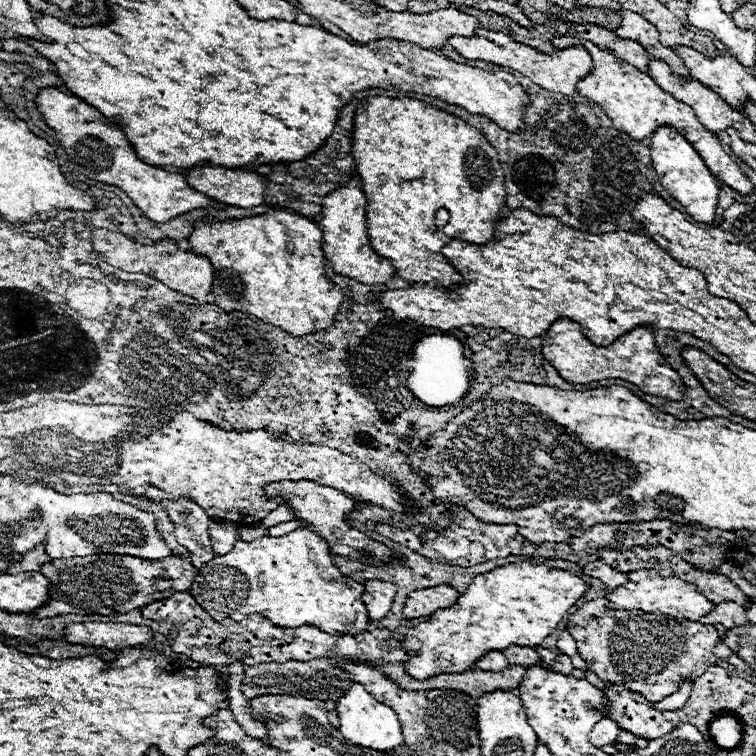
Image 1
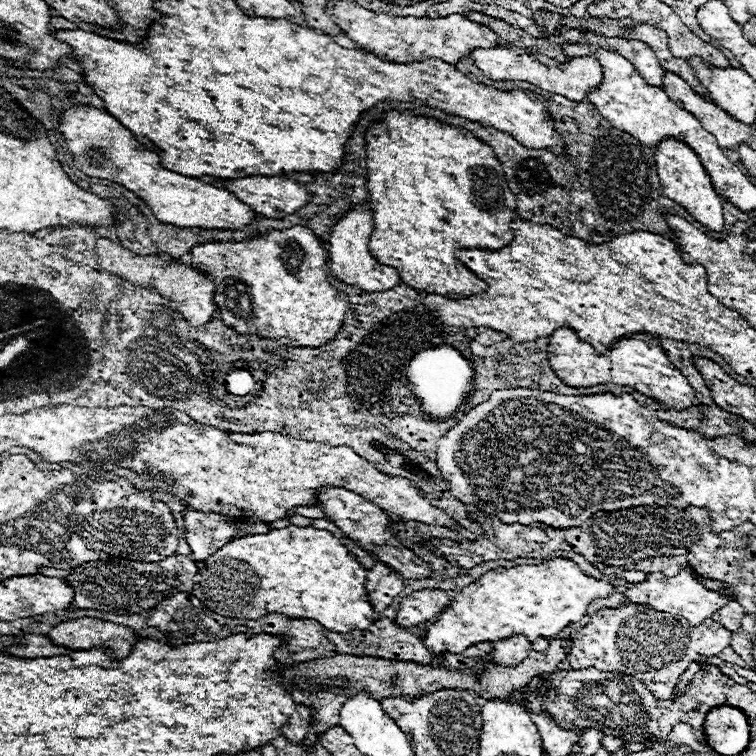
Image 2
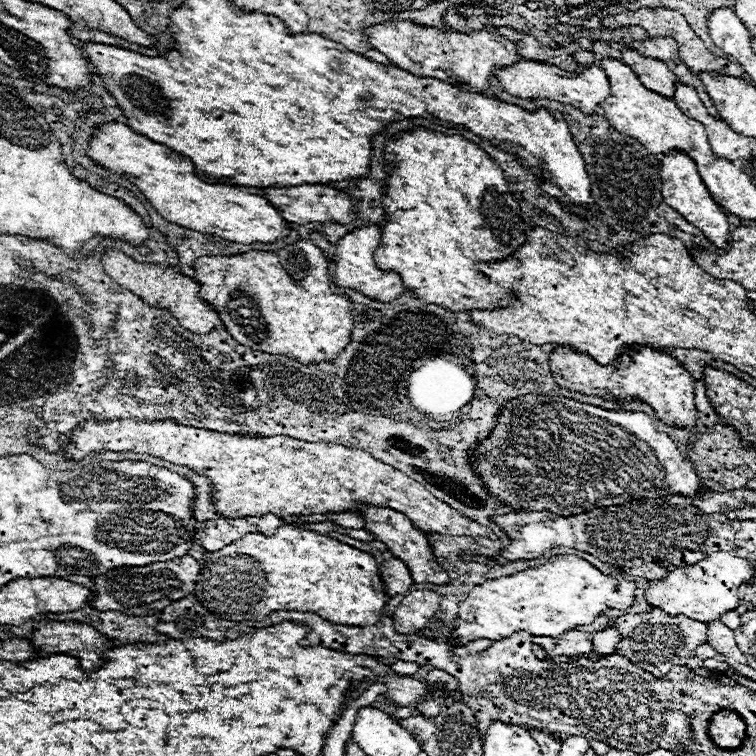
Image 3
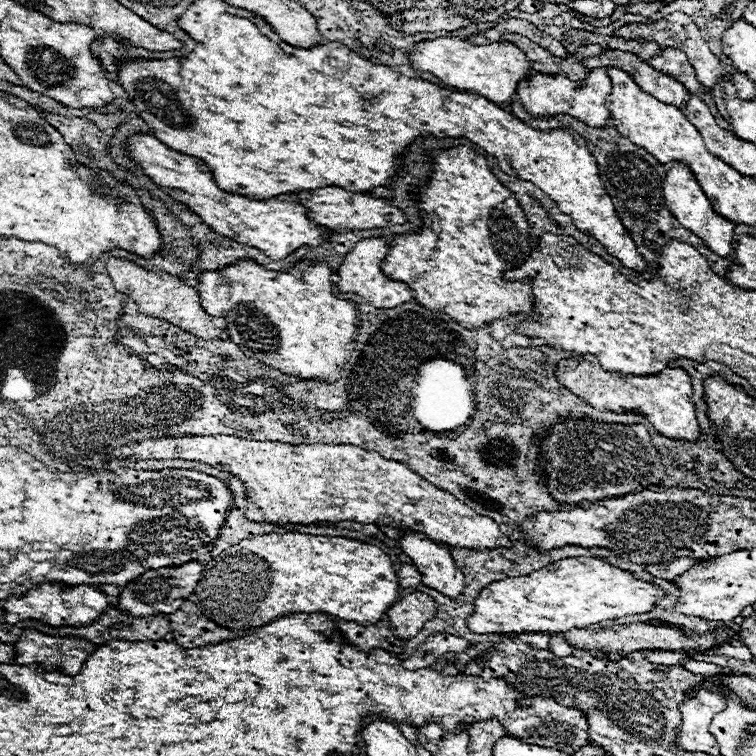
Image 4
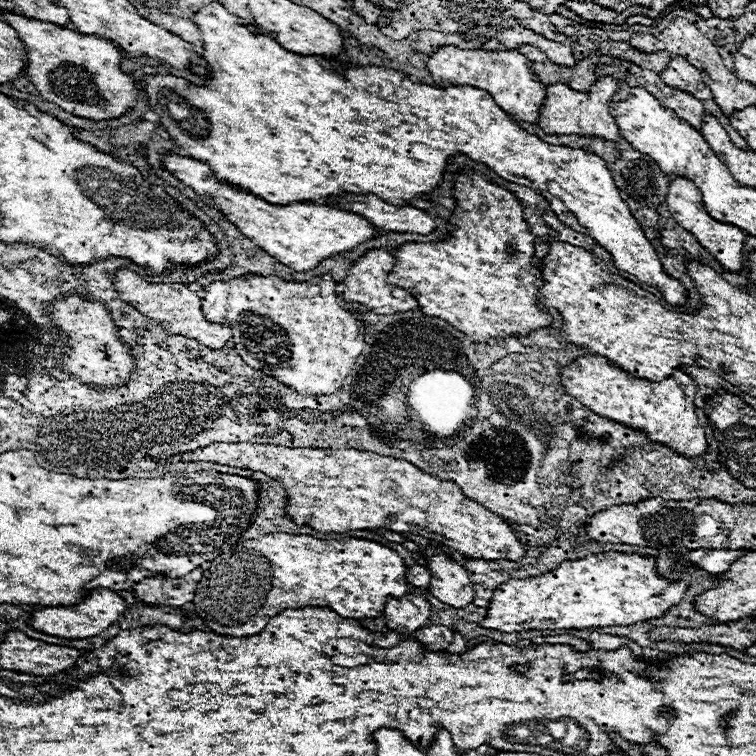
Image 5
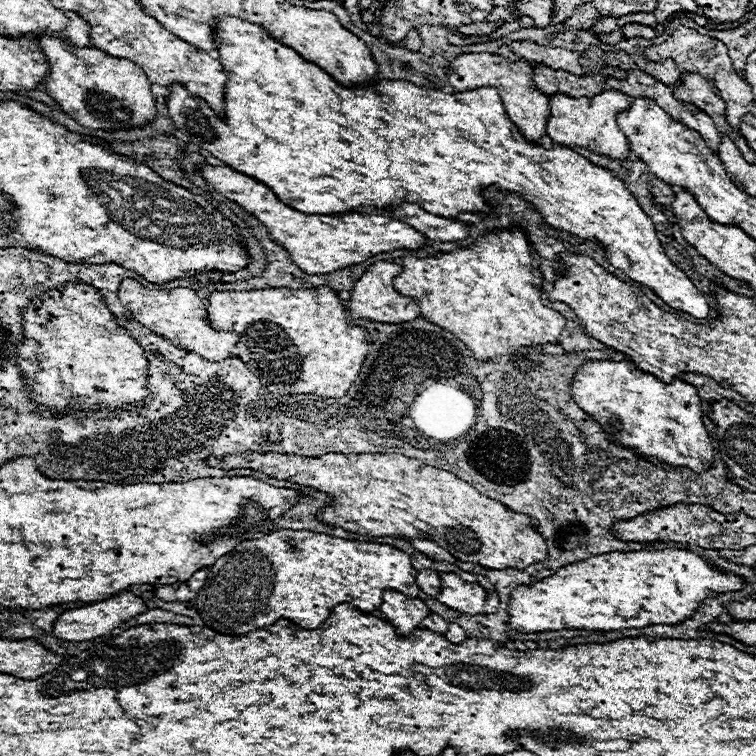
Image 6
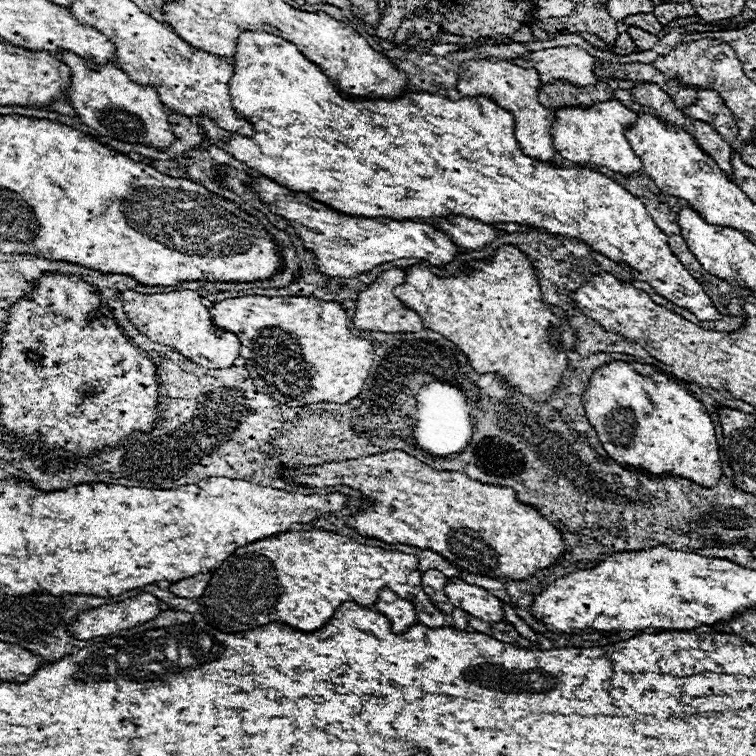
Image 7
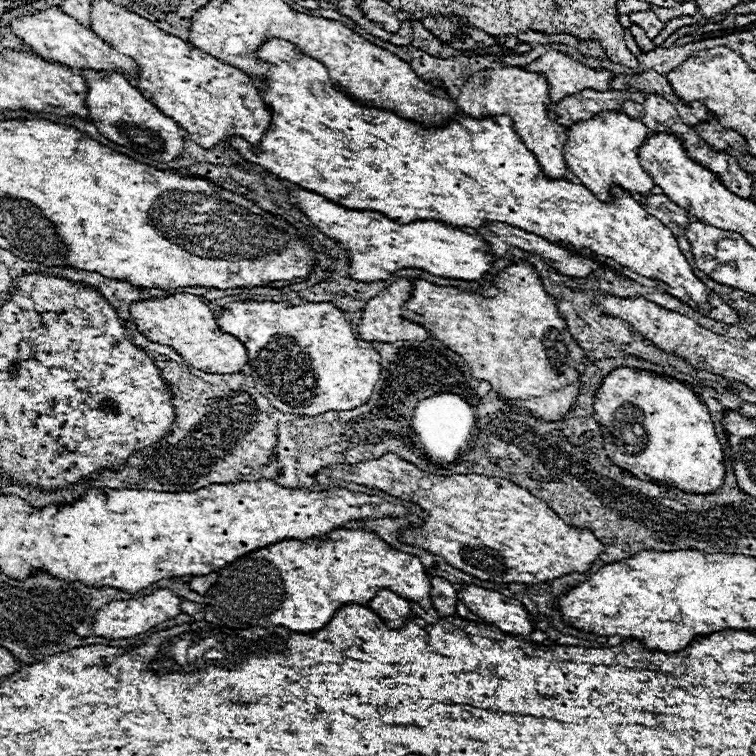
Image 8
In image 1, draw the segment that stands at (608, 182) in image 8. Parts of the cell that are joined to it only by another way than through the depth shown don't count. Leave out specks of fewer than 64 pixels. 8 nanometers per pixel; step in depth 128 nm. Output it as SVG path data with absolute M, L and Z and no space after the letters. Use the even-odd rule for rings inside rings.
M480 28L472 38L452 36L450 44L458 50L458 54L462 54L468 60L484 60L484 62L490 62L490 64L496 64L502 68L512 68L512 70L524 74L526 78L530 78L534 84L542 86L544 90L560 92L566 96L574 96L578 80L586 78L592 72L590 70L592 68L592 56L584 48L556 50L552 56L548 56L536 48L530 48L526 44L510 40L510 36L506 36L504 32L490 32L486 28Z

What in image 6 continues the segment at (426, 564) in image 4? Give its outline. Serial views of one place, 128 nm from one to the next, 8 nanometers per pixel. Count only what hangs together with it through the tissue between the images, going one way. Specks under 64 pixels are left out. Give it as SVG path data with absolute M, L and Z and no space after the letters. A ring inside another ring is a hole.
M454 572L440 574L442 588L438 600L448 608L454 608L462 614L486 614L486 590L480 584L470 584Z

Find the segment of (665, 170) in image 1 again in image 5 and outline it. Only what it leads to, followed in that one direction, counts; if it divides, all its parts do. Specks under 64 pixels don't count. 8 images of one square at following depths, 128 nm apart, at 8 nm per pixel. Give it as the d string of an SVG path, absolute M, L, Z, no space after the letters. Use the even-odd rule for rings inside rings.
M676 178L670 182L670 192L668 192L668 208L670 208L670 214L674 216L674 220L686 228L726 270L730 272L740 272L744 268L744 258L742 258L742 246L744 246L744 230L740 230L738 226L732 226L732 224L724 224L724 222L718 222L714 220L706 208L702 206L702 196L700 196L700 190L690 182L690 180L682 180L682 178Z

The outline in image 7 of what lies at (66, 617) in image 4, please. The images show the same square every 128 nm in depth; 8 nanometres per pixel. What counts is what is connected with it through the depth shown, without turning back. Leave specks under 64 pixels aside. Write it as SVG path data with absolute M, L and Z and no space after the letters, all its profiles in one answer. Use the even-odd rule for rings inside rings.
M140 594L118 604L104 604L78 616L78 624L70 628L78 640L90 640L96 636L108 636L120 630L130 630L148 620L154 620L160 610L160 600L154 594Z

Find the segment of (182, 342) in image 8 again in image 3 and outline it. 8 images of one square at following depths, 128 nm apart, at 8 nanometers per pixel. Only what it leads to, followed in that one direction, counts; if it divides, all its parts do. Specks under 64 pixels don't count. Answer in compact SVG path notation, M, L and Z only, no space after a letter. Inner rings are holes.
M104 250L100 262L102 262L102 268L106 270L106 274L116 284L120 284L124 290L134 292L136 296L140 296L152 308L170 310L174 314L174 318L180 322L182 328L186 328L194 334L206 334L206 332L212 332L214 328L222 326L218 312L214 312L200 298L200 284L196 280L186 278L186 276L182 276L182 274L178 274L172 268L162 266L162 264L140 264L140 262L132 260L130 256L118 252L118 250Z

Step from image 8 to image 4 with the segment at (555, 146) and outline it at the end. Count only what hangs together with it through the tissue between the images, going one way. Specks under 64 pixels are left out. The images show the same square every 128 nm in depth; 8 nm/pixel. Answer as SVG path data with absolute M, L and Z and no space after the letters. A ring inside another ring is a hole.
M436 38L422 40L410 52L410 62L414 70L438 86L454 86L458 90L478 92L480 96L492 100L494 104L510 106L520 80L530 76L530 60L510 42L492 42L486 46L476 46L460 38Z

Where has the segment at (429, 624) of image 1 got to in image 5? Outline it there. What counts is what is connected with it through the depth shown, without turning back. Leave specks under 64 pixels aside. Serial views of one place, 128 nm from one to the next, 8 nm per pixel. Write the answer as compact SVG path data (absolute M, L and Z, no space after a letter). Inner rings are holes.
M602 552L580 560L566 560L556 570L536 578L508 580L494 590L488 606L488 616L482 622L484 628L500 632L522 632L522 630L562 630L562 628L604 628L604 626L630 626L646 622L650 618L664 616L672 606L680 604L690 582L668 580L658 574L654 556L638 556L626 552Z

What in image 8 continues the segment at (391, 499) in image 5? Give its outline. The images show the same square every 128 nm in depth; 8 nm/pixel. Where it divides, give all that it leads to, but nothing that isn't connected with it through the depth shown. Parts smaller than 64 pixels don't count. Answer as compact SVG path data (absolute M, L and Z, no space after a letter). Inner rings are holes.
M394 454L352 466L330 466L318 472L316 482L356 482L390 496L414 502L424 510L424 524L402 534L402 542L442 556L450 566L494 584L552 582L572 572L588 572L606 546L588 528L566 524L544 500L504 478L476 474L434 476Z

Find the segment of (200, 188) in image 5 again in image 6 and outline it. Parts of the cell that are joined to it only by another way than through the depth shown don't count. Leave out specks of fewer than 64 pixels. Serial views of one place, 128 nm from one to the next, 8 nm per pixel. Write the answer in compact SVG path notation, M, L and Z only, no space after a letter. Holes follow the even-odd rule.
M204 166L202 174L216 192L240 204L246 212L254 214L260 222L266 224L274 242L282 244L290 258L304 272L312 274L330 274L340 268L360 264L376 254L394 252L394 250L418 250L428 244L428 238L408 226L402 220L392 218L390 214L346 214L346 216L328 216L328 214L306 214L294 210L280 202L280 198L262 182L234 172L228 166Z

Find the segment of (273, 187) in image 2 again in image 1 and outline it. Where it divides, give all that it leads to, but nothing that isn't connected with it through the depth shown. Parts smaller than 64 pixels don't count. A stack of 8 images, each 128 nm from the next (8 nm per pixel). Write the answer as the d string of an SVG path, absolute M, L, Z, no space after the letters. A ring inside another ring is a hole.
M202 166L184 172L190 186L202 194L240 208L254 208L264 204L266 180L256 172L226 170L220 166Z

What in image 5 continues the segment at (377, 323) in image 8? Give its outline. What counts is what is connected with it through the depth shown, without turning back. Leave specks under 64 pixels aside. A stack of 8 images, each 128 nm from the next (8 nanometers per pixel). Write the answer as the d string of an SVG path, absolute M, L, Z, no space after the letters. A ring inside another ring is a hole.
M370 250L366 256L362 256L350 270L348 270L348 276L344 280L344 294L342 298L348 302L348 304L362 304L364 308L368 308L370 312L374 314L396 314L396 312L410 312L414 308L418 308L418 302L416 298L402 290L402 288L396 288L396 286L390 286L386 282L386 276L392 272L394 268L394 256L386 250Z

